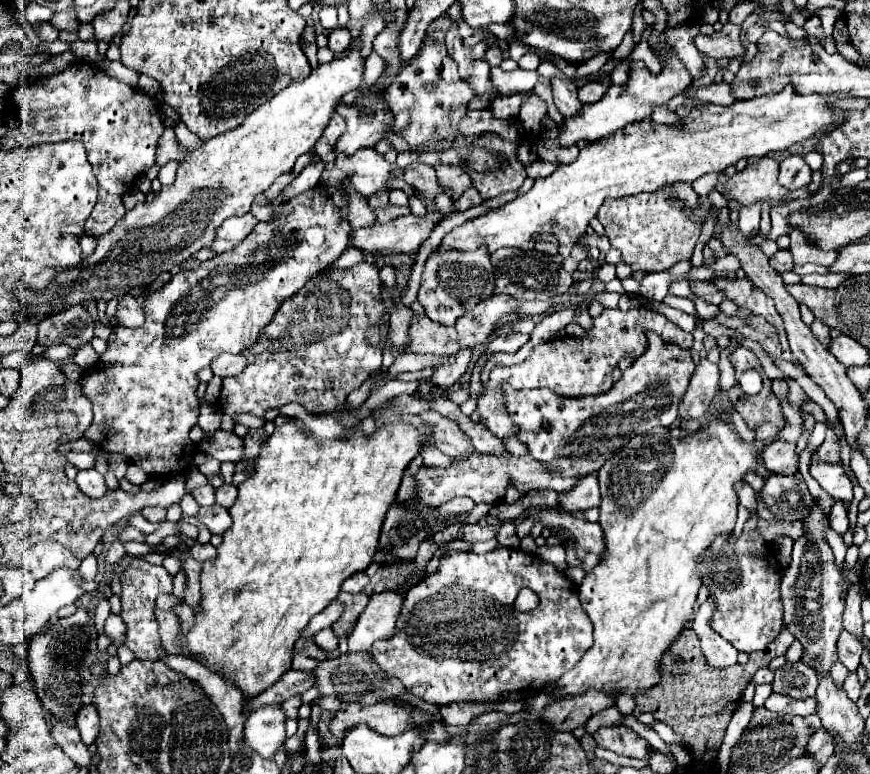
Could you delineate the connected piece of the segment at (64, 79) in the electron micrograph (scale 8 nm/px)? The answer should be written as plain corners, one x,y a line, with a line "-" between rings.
71,65
57,75
43,77
35,83
21,83
9,105
17,105
17,145
31,147
37,143
57,143
77,139
85,145
89,163
99,181
99,197
93,213
85,221
87,235
107,233
123,215
123,193
133,181
155,165
157,141
165,129
157,105
151,97
145,105
141,89
129,87
105,71
91,65

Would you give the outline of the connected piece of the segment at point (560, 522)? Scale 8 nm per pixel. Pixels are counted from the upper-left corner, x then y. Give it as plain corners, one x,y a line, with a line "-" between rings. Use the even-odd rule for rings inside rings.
539,507
539,509
533,509
531,515
525,517
525,519
517,525
517,535
519,535
519,537
525,537
535,523
543,523
547,529
553,531
555,537
559,537
559,539
563,541
565,547
569,547
569,551
567,551
567,565
569,565
569,567
581,567
581,569
587,573
587,571
591,571
595,565
601,563
603,551
605,551
605,535
603,535
603,529
601,529
599,523
589,523
589,521
583,519
581,515
563,511
563,509
559,509
559,507

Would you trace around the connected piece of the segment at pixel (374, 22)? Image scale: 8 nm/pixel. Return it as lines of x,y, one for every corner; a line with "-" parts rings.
377,13
372,19
362,19
363,55
368,57
372,51
372,42
375,37
384,29
385,22
381,14

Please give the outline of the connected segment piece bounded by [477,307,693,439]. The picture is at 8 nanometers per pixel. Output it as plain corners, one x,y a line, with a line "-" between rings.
649,307
641,309
603,309
603,313
593,321
591,335
593,337
555,337
549,339
541,345
537,345
531,355
513,367
493,367
485,391
477,399
477,413
481,419
481,425
485,425
495,437
507,439
507,437
517,437
517,425
509,421
509,415
505,413
505,405
501,405
501,385
509,383
511,387
523,389
553,389
553,393
561,397
589,397
597,393
609,391
613,381
609,381
611,369
617,367
617,363
623,357
639,357
645,347
645,331
651,329
659,333
665,341
677,343
683,349
691,349
693,345
693,335
679,329
675,323
671,323
665,315
659,315
651,311

